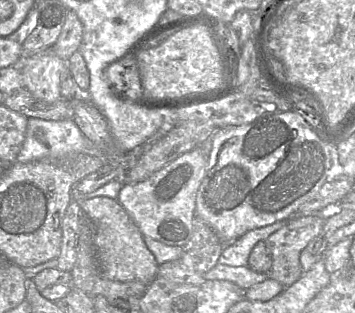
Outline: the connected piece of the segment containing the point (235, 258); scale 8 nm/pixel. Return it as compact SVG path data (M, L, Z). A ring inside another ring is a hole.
M277 221L274 224L253 229L232 244L225 244L218 263L231 267L244 267L248 265L248 258L253 247L259 241L265 241L272 233L276 232L288 221Z

